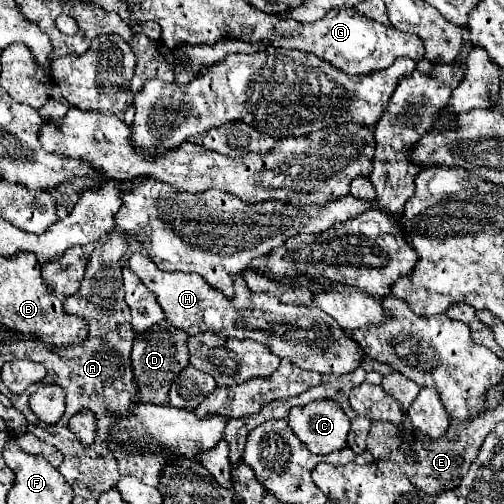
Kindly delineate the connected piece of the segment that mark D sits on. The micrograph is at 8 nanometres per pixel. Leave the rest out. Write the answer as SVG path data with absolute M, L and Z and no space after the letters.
M170 321L156 323L150 327L150 331L144 331L142 335L134 337L132 345L132 371L134 371L134 383L138 387L138 393L134 395L134 403L154 403L154 405L166 405L168 403L168 391L172 377L178 375L188 365L188 335L174 327Z

